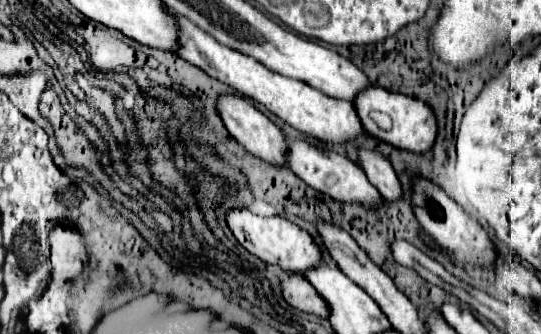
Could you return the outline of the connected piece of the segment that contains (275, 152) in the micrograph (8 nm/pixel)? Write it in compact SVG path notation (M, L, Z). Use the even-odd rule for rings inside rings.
M219 94L217 96L217 104L215 104L225 128L229 130L229 134L239 142L243 144L251 154L275 164L275 166L285 166L287 160L285 160L285 150L287 150L287 144L285 144L285 136L283 132L265 116L261 114L247 98L239 96L239 94Z

